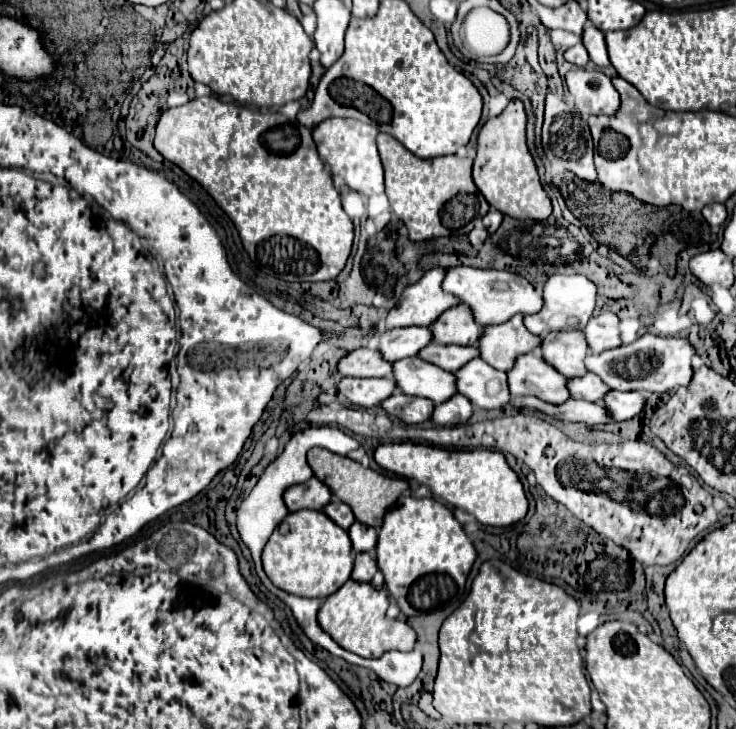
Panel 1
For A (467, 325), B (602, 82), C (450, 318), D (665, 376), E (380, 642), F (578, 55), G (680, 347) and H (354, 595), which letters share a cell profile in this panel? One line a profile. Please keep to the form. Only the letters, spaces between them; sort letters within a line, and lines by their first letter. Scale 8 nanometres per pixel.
A C
B
D G
E H
F

